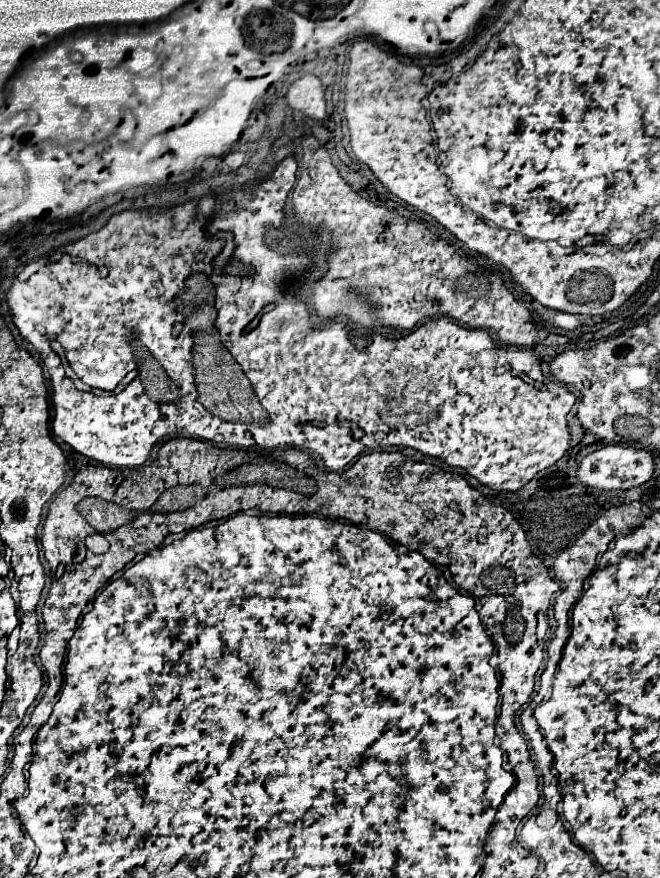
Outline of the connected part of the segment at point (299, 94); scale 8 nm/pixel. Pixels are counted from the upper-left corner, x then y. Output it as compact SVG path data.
M302 75L294 83L290 83L286 101L294 111L304 113L310 119L324 121L326 119L326 101L324 101L324 87L316 75Z

